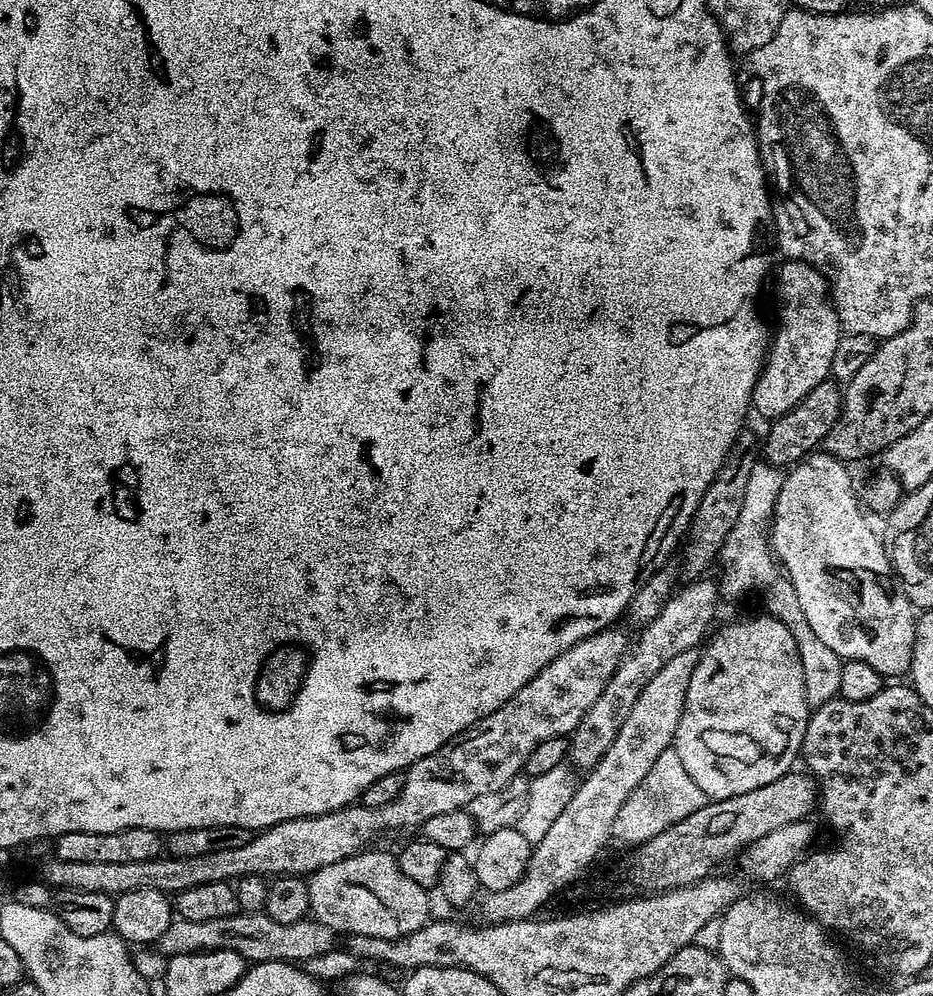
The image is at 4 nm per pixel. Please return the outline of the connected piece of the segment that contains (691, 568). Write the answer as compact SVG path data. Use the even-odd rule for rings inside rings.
M737 446L729 452L727 460L710 482L698 510L692 516L690 535L687 537L688 557L684 560L684 568L682 564L685 577L700 576L715 560L717 563L727 536L734 530L738 516L742 513L746 486L749 485L750 474L757 461L758 456L750 449Z

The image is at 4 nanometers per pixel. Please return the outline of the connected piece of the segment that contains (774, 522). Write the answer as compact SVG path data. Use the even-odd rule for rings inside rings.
M823 450L813 451L804 457L799 464L795 465L783 477L781 493L778 494L775 515L770 521L770 543L771 549L775 555L775 559L782 565L783 571L787 578L793 583L794 590L797 591L799 605L806 614L806 619L810 622L810 627L818 636L819 641L823 645L828 646L834 653L841 657L845 662L849 660L861 660L870 666L874 666L874 670L878 670L878 674L885 678L900 678L900 676L909 671L912 667L912 651L914 650L914 638L916 637L916 621L917 613L914 611L908 596L904 593L904 589L899 580L896 578L895 572L892 570L892 562L890 559L889 549L882 541L876 537L874 529L868 525L868 520L864 517L864 512L860 509L860 500L856 497L856 484L852 481L852 476L848 473L849 465L845 461L839 460L836 456L832 456L829 452Z

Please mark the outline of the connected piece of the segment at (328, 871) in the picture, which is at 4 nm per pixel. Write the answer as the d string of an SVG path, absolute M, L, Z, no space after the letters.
M372 851L359 852L342 862L311 873L308 880L311 915L321 924L330 926L333 932L348 936L400 939L426 927L430 923L429 889L406 878L393 853Z

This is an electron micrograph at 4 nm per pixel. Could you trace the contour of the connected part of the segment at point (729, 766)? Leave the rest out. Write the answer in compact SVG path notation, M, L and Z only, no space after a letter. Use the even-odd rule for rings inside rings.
M767 614L756 616L753 620L740 620L737 624L728 624L712 641L705 647L700 654L700 661L694 670L694 678L690 678L690 690L686 694L686 706L682 722L676 731L674 747L682 766L686 766L686 774L702 790L705 797L712 800L725 800L738 794L746 794L750 790L758 790L760 786L766 786L778 778L782 778L787 772L793 771L792 764L801 755L804 747L804 735L808 729L808 717L810 707L806 696L806 682L803 678L803 664L800 661L799 648L795 644L794 636L777 617Z

